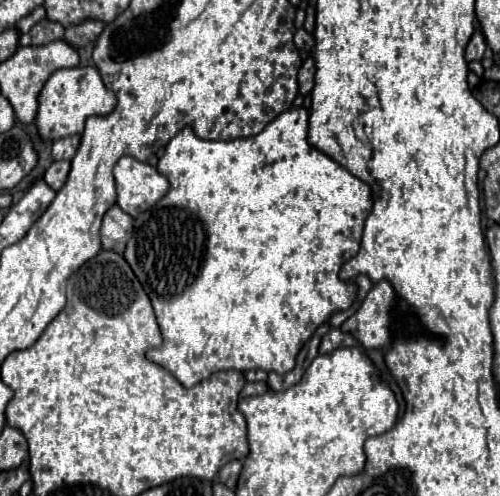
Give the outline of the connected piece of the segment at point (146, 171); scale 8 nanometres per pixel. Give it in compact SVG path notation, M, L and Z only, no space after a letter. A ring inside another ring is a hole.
M122 157L116 163L114 181L118 193L116 203L132 217L150 209L170 187L168 179L158 173L156 167L136 161L134 157Z

